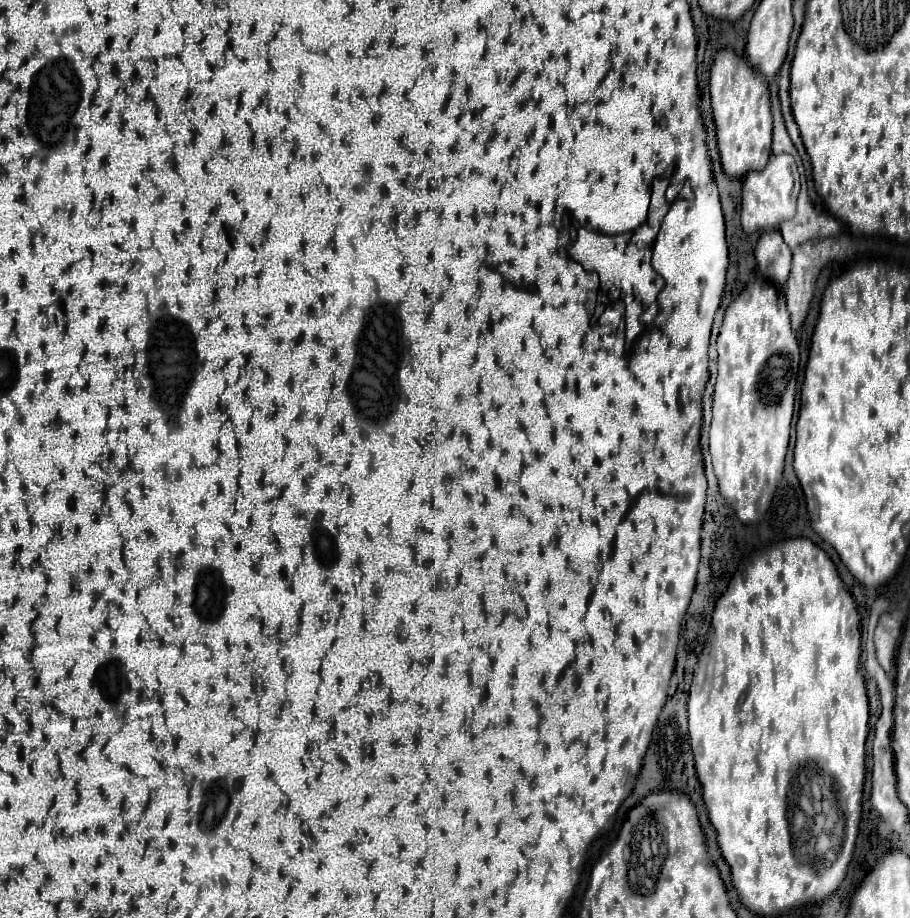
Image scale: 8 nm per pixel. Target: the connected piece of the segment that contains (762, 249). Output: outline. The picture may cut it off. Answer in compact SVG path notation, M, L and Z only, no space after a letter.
M766 230L760 234L756 244L756 262L758 270L764 278L774 280L776 284L784 284L790 272L790 248L786 246L780 230Z

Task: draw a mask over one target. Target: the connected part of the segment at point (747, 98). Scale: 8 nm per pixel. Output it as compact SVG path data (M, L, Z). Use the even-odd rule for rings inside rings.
M724 48L716 54L710 68L710 98L724 172L734 178L744 178L742 174L750 170L762 170L772 154L772 112L768 84L764 78L748 66L744 56L736 54L732 48Z

